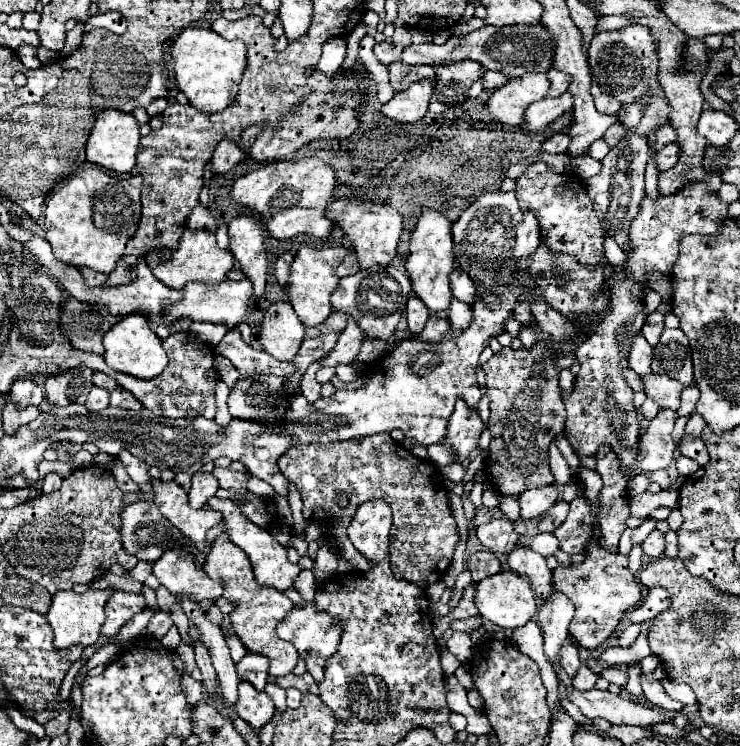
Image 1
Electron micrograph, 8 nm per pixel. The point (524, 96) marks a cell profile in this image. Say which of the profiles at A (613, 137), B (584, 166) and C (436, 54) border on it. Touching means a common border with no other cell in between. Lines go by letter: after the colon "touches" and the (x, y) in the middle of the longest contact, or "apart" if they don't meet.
A: apart
B: apart
C: touches (528, 73)

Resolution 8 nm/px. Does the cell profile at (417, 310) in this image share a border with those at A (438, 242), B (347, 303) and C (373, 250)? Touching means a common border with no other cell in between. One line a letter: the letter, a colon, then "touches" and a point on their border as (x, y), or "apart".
A: touches (421, 301)
B: touches (406, 302)
C: apart

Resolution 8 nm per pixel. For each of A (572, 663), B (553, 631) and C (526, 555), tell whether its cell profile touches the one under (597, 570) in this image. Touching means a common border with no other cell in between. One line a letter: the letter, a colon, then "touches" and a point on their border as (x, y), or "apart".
A: touches (573, 640)
B: touches (571, 603)
C: touches (552, 579)

